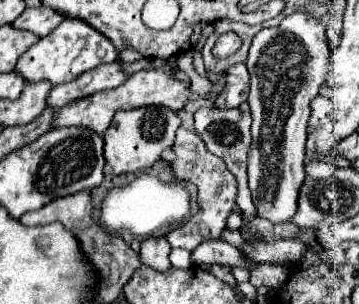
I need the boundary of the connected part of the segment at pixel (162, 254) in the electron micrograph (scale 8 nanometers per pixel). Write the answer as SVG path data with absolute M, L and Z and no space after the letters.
M146 238L140 248L140 262L150 268L158 268L158 272L164 272L170 268L170 244L166 238Z

